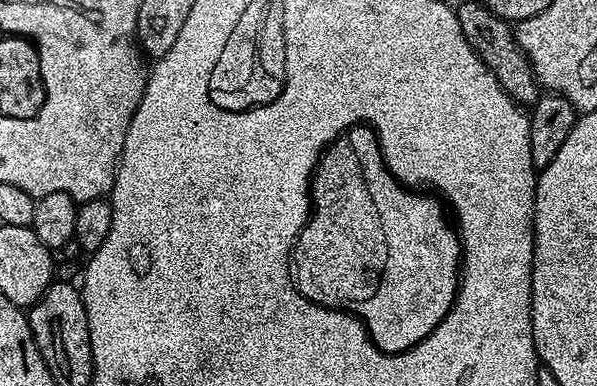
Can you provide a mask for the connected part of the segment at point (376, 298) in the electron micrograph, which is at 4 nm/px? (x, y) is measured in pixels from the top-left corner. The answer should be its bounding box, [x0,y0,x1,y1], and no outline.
[291,129,463,353]

